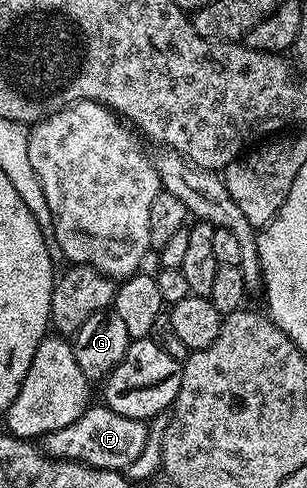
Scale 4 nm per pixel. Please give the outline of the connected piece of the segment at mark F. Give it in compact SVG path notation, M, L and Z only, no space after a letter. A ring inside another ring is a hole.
M89 406L81 414L81 418L77 418L77 422L65 426L61 430L53 430L48 436L42 437L43 451L52 460L77 460L80 464L88 464L90 468L108 468L114 472L130 469L131 464L137 462L137 458L141 458L141 454L145 450L149 439L148 425L137 418L125 418L125 414L117 414L105 406L98 407Z

